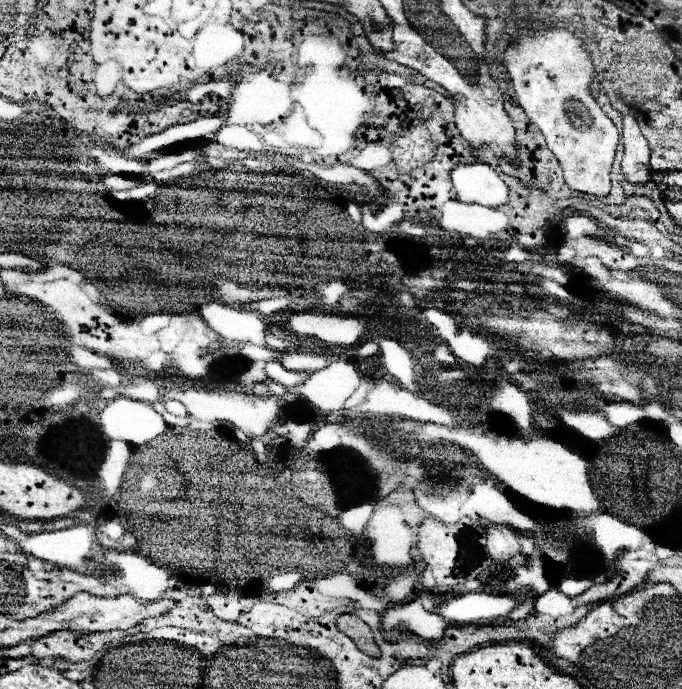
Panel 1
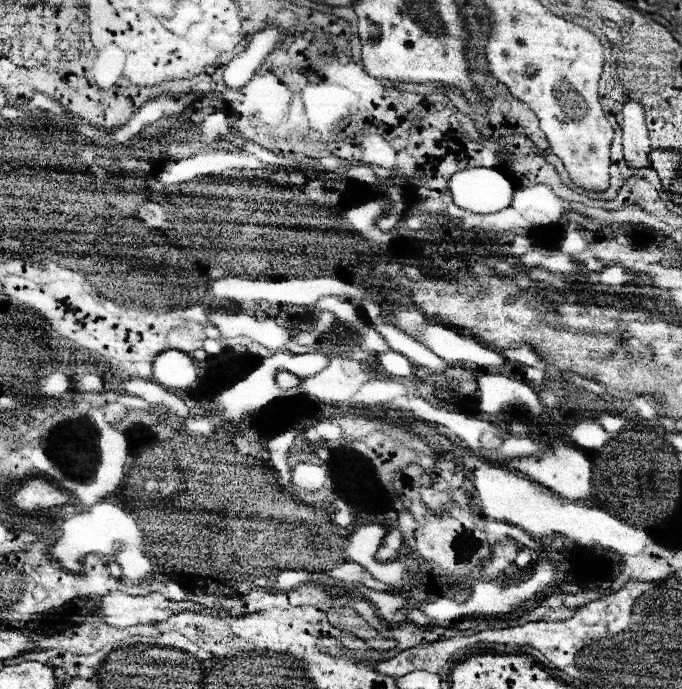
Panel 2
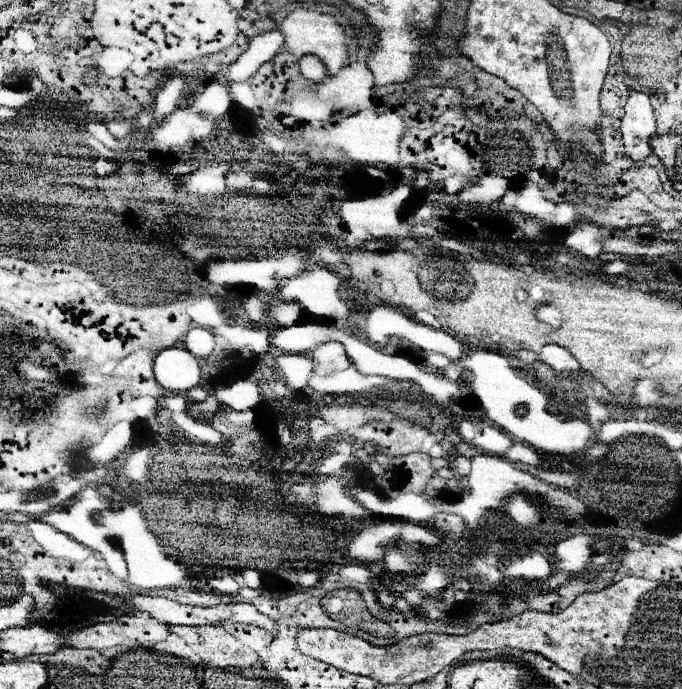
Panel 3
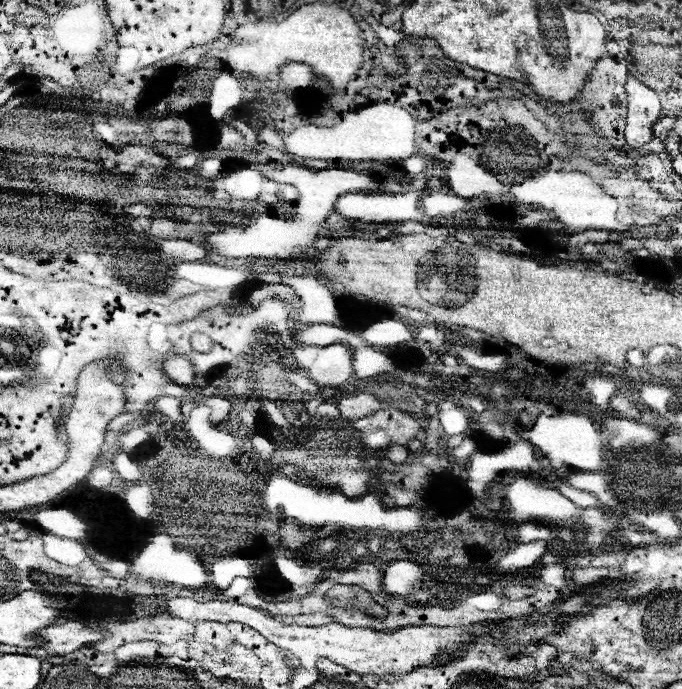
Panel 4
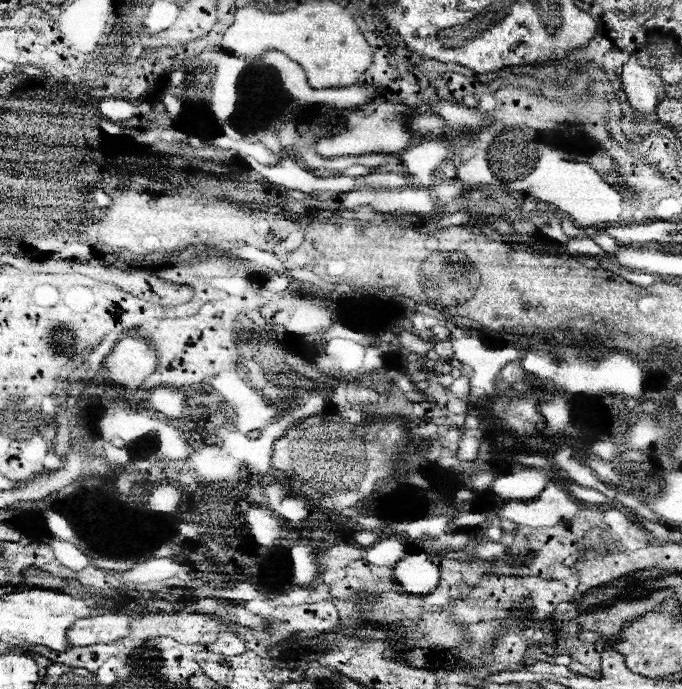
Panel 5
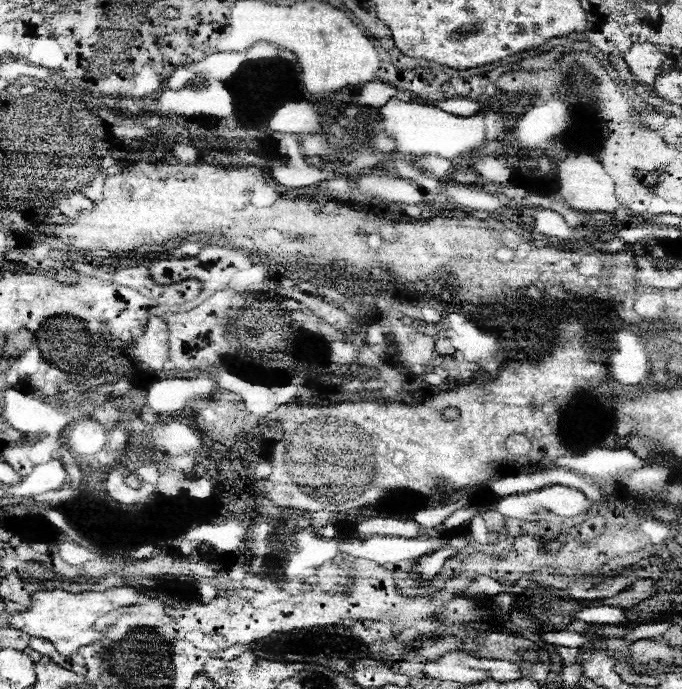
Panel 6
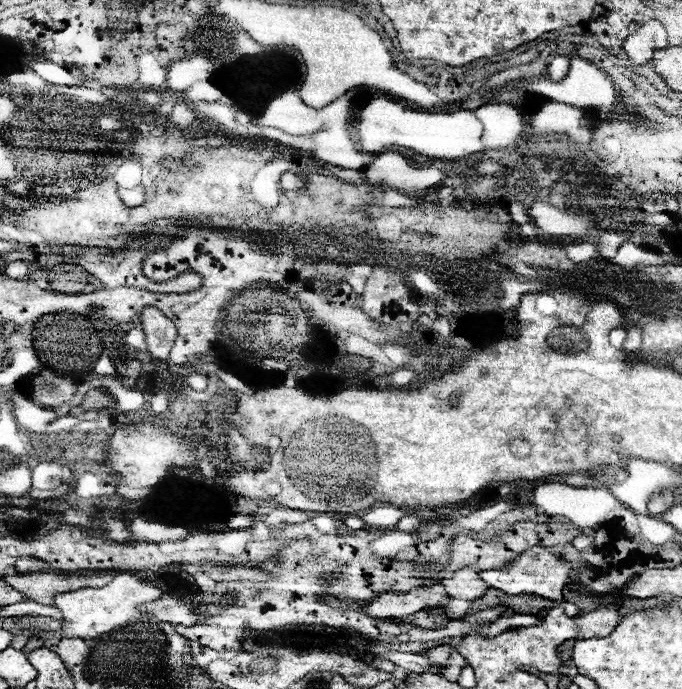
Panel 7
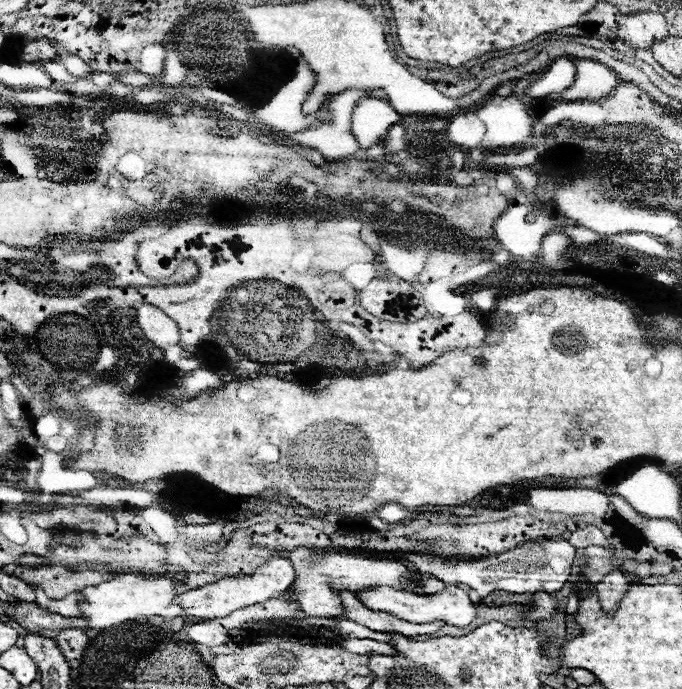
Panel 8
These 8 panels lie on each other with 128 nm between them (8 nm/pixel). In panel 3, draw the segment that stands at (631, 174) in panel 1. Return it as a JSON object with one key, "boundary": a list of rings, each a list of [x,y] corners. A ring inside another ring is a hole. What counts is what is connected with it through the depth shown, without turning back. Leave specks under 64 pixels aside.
{"boundary":[[[630,90],[620,132],[626,146],[626,154],[632,160],[642,160],[652,154],[652,148],[648,142],[650,142],[650,136],[656,132],[656,116],[648,94]]]}

